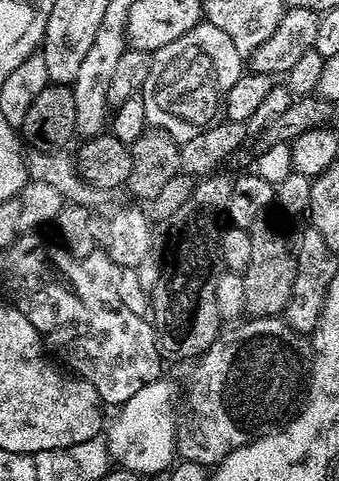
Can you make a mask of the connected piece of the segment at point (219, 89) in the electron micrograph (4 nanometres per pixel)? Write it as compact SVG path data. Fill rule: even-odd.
M202 20L191 31L179 35L175 43L167 43L167 47L159 47L151 54L147 83L143 83L139 94L143 107L147 107L149 125L170 133L178 143L194 139L218 120L225 96L242 72L243 58L235 51L235 43L219 27Z

